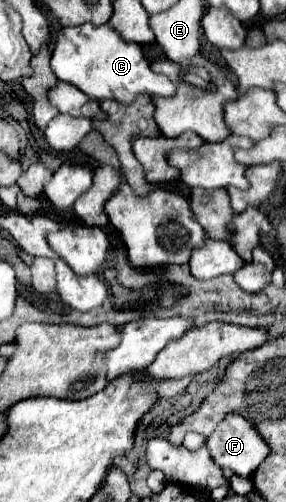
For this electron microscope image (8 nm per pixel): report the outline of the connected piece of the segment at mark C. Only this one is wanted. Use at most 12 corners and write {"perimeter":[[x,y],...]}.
{"perimeter":[[112,28],[58,32],[52,72],[90,100],[174,96]]}

